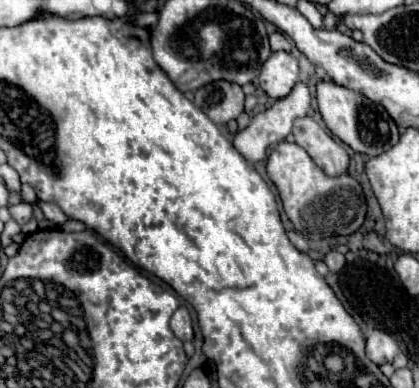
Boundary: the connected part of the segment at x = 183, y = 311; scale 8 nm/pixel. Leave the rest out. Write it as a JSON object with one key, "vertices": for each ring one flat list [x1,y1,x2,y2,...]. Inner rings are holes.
{"vertices":[[179,306,175,314,171,316,171,330,179,340,193,340,193,326,191,326,191,316,185,306]]}

